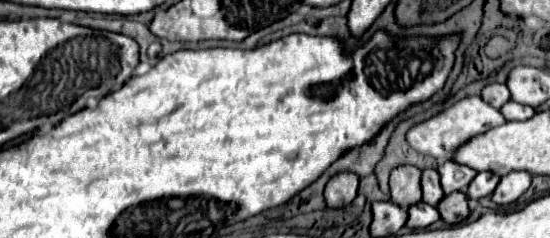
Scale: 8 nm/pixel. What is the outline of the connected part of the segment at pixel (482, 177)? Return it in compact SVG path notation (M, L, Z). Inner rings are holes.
M490 171L478 173L478 175L474 177L474 181L470 183L470 187L468 187L468 197L470 197L470 199L488 197L488 195L494 191L494 187L498 185L498 181L500 181L500 177L494 175L494 173L490 173Z

